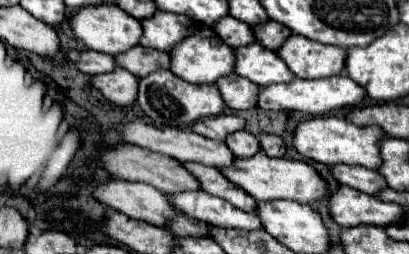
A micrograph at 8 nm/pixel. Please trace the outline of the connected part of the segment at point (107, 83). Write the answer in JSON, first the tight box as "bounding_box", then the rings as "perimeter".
{"bounding_box":[92,67,138,105],"perimeter":[[[122,67],[112,73],[92,77],[92,85],[114,105],[134,105],[138,97],[138,77]]]}

